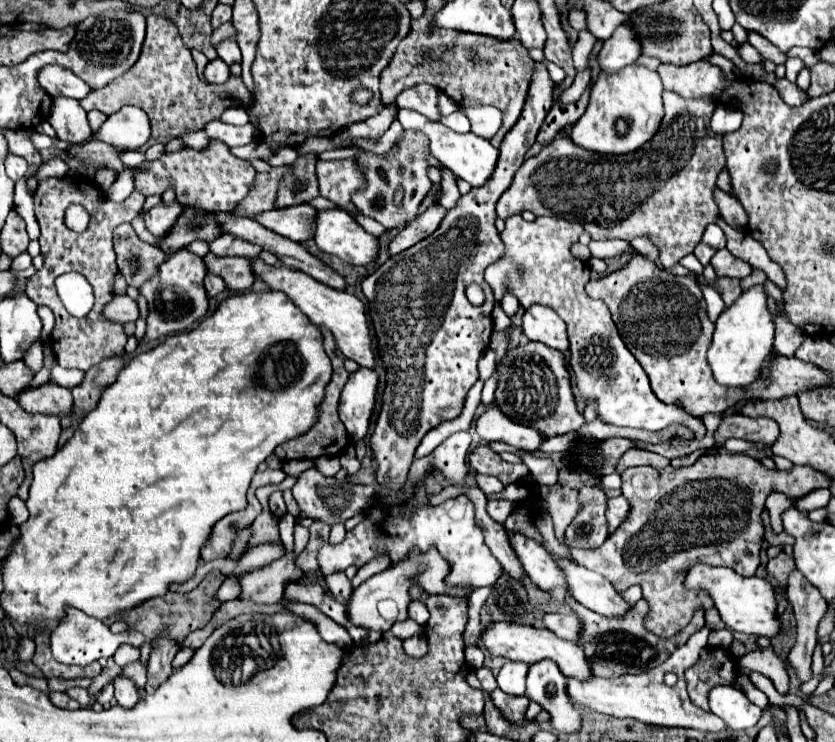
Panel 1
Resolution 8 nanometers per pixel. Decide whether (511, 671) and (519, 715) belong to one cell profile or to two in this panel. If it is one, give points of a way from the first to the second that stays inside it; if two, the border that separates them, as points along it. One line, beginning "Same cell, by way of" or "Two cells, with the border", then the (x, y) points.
Two cells, with the border (497, 687), (501, 688), (504, 692), (507, 692), (508, 694), (513, 694), (516, 696), (525, 695)

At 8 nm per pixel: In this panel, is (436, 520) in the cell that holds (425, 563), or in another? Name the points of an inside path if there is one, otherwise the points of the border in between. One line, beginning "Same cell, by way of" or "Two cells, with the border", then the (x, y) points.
Two cells, with the border (407, 558), (409, 558), (411, 551), (415, 549), (417, 549), (419, 553), (428, 553), (429, 549), (436, 549), (446, 562)

